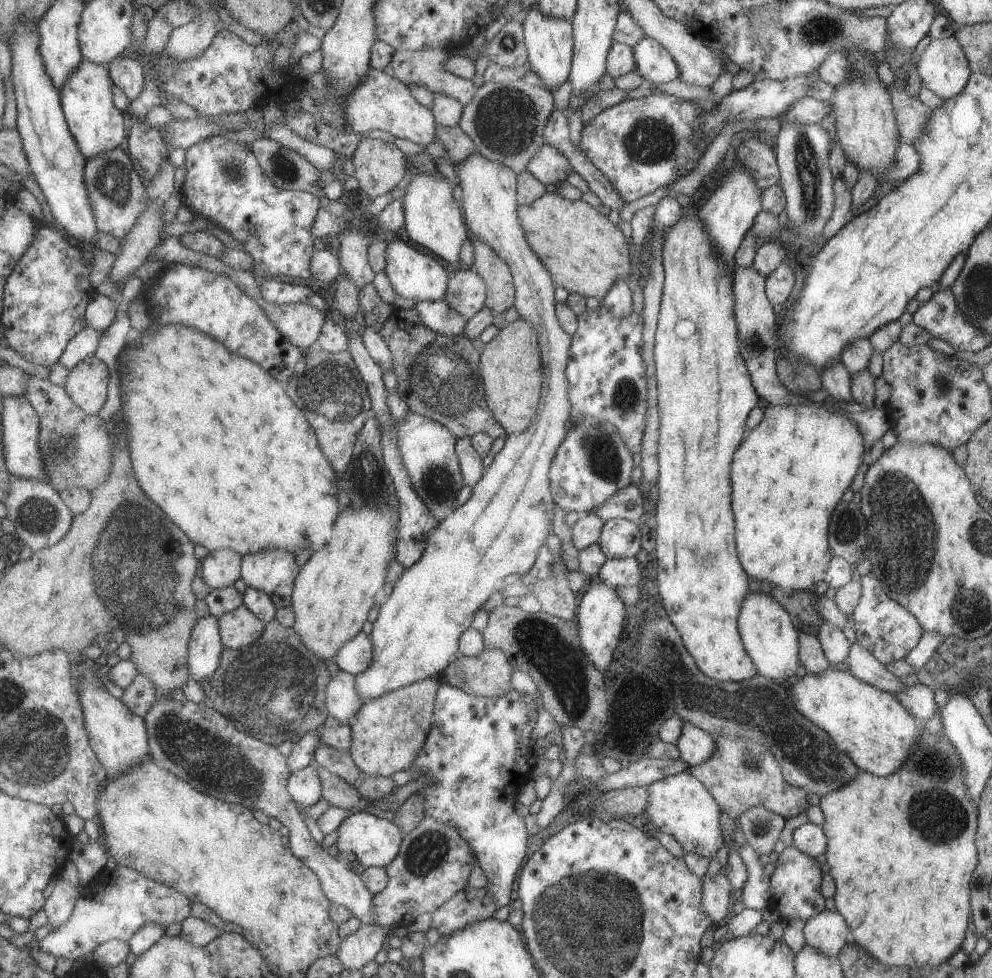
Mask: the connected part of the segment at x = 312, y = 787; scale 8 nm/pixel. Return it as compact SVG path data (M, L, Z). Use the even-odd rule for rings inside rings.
M312 764L290 772L286 789L299 808L310 807L322 797L320 780Z

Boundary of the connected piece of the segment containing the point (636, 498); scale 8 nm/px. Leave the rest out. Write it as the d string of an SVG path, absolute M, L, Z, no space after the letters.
M629 484L620 488L613 495L607 497L599 507L592 508L594 515L597 515L602 521L609 519L625 519L640 524L643 520L643 495L640 493L637 485Z

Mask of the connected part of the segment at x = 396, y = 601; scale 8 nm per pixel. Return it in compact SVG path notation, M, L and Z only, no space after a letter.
M475 152L455 164L456 179L462 192L462 206L465 224L469 233L488 244L496 255L509 267L514 286L514 307L519 318L529 321L536 332L542 381L539 402L528 427L520 433L506 436L504 445L494 455L491 464L482 472L472 486L470 497L461 506L454 508L449 516L436 523L436 527L426 537L423 554L394 582L392 592L378 608L378 615L368 634L372 644L371 662L363 672L356 674L355 690L361 705L382 694L397 690L405 685L419 682L443 672L458 654L458 638L471 624L471 616L495 592L504 577L510 574L526 575L532 572L535 555L545 537L550 534L551 516L555 510L548 483L548 468L556 448L566 435L570 402L568 382L565 376L566 360L571 337L560 327L555 314L553 300L554 284L546 268L531 252L525 240L523 229L516 215L516 174L495 161L485 160Z

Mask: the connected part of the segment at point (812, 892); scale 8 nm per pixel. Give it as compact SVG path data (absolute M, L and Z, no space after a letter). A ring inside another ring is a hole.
M793 846L778 847L774 870L769 877L772 890L769 907L777 909L783 920L788 918L807 920L825 909L824 898L819 893L822 876L819 866L820 864L813 857L803 854Z

